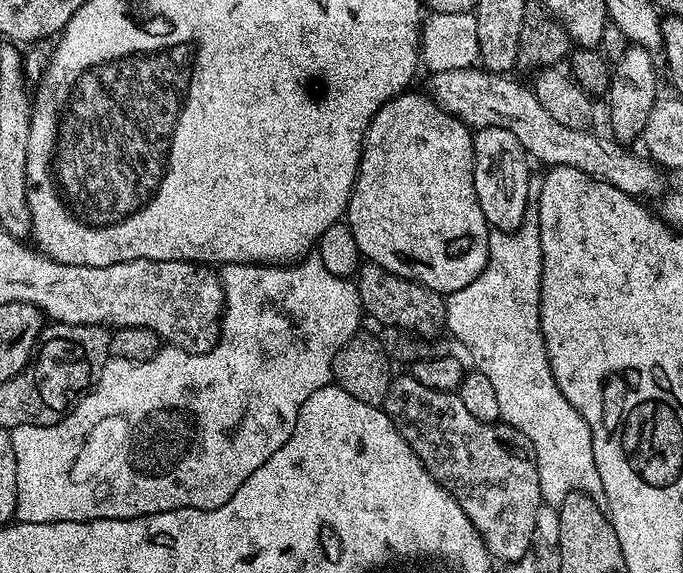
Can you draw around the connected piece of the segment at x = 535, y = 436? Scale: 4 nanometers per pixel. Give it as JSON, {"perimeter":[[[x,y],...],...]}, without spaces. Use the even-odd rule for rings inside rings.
{"perimeter":[[[532,174],[528,177],[528,201],[526,202],[526,214],[522,218],[519,228],[515,232],[509,234],[507,232],[493,231],[488,237],[488,261],[482,270],[482,274],[478,274],[478,278],[474,278],[474,282],[470,282],[470,286],[462,286],[462,290],[447,293],[444,301],[444,322],[447,331],[456,335],[456,340],[472,355],[475,371],[486,374],[486,378],[490,378],[490,382],[494,385],[494,390],[498,397],[498,410],[500,411],[500,420],[509,424],[512,428],[517,428],[522,434],[526,434],[526,438],[530,438],[530,446],[534,446],[534,454],[538,462],[538,482],[540,483],[540,498],[543,503],[558,506],[562,502],[562,498],[566,498],[566,494],[571,492],[584,492],[590,498],[594,498],[594,502],[598,502],[601,506],[606,505],[606,494],[602,490],[602,478],[598,478],[598,466],[594,466],[594,446],[590,438],[590,426],[586,426],[586,422],[582,418],[582,414],[578,414],[578,410],[574,410],[574,406],[570,406],[570,402],[566,402],[566,398],[562,394],[562,390],[558,390],[558,382],[554,378],[554,374],[550,370],[550,362],[548,361],[548,351],[544,345],[542,338],[542,330],[540,329],[540,283],[542,282],[542,242],[540,241],[540,223],[538,222],[538,202],[542,194],[543,175]]]}

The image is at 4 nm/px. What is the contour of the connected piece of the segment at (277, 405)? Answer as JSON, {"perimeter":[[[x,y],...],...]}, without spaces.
{"perimeter":[[[312,254],[307,258],[295,263],[277,266],[275,264],[226,264],[222,268],[222,283],[224,285],[224,315],[222,317],[222,327],[220,330],[220,339],[208,352],[187,352],[184,348],[175,346],[164,346],[158,354],[154,354],[154,358],[150,358],[146,362],[130,362],[126,358],[118,358],[112,356],[106,362],[106,366],[102,366],[102,378],[98,378],[98,382],[93,388],[81,396],[80,401],[76,403],[76,407],[72,409],[68,415],[62,417],[56,424],[50,426],[34,426],[27,424],[26,426],[18,426],[11,429],[12,445],[14,446],[14,458],[16,459],[16,481],[18,482],[18,502],[16,503],[16,520],[22,524],[49,524],[50,522],[86,522],[87,520],[133,520],[139,516],[149,516],[150,514],[158,514],[159,512],[169,512],[170,510],[178,510],[179,508],[218,508],[223,501],[229,500],[231,496],[238,490],[238,486],[242,486],[242,482],[246,482],[246,478],[250,478],[250,474],[254,474],[254,470],[258,470],[258,466],[262,466],[262,462],[266,462],[266,458],[270,458],[270,454],[274,454],[274,450],[278,450],[290,438],[290,434],[298,427],[300,423],[300,406],[308,403],[308,400],[316,395],[316,391],[320,388],[327,388],[333,383],[332,363],[338,354],[338,350],[342,350],[342,346],[346,346],[346,342],[350,342],[350,338],[361,331],[362,324],[356,317],[356,308],[361,307],[360,291],[356,289],[355,283],[351,279],[343,276],[335,276],[330,274],[330,270],[326,270],[326,266],[322,266],[319,256]]]}

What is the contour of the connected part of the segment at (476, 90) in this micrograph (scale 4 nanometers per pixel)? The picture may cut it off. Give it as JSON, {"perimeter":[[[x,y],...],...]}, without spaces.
{"perimeter":[[[480,66],[433,72],[430,76],[430,95],[439,108],[445,108],[451,116],[457,116],[473,130],[510,130],[529,157],[533,161],[541,160],[544,166],[574,166],[574,170],[582,170],[582,174],[590,174],[590,178],[598,182],[610,182],[610,186],[622,190],[622,194],[637,198],[659,197],[665,191],[665,173],[647,155],[631,156],[624,149],[627,147],[611,135],[595,136],[592,130],[570,130],[570,126],[562,126],[562,122],[556,121],[542,107],[542,102],[538,102],[535,91],[529,85],[527,88],[512,78],[511,75],[490,72]]]}

